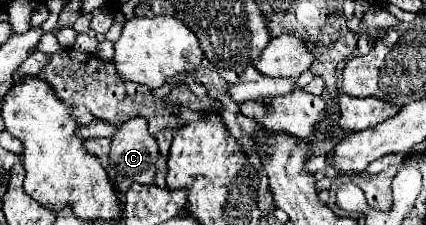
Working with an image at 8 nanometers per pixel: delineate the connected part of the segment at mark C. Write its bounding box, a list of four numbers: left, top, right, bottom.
[108,117,158,195]

